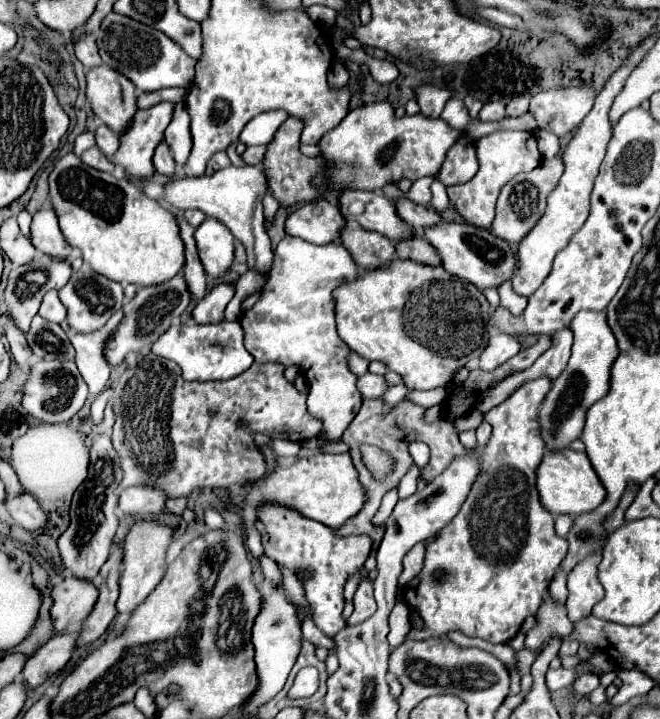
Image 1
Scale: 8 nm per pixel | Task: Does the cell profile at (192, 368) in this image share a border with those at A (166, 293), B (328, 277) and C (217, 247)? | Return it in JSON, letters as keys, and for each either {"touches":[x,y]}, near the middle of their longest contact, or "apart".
{"A":{"touches":[162,334]},"B":{"touches":[244,342]},"C":"apart"}

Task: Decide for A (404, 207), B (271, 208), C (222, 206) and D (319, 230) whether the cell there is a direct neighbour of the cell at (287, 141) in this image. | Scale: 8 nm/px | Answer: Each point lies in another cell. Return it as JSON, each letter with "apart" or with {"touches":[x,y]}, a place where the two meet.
{"A":"apart","B":{"touches":[275,198]},"C":{"touches":[266,176]},"D":{"touches":[310,201]}}

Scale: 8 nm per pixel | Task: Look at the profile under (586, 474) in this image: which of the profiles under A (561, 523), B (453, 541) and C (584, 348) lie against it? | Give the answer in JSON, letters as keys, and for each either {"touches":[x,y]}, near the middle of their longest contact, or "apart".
{"A":{"touches":[564,513]},"B":{"touches":[536,488]},"C":{"touches":[557,450]}}

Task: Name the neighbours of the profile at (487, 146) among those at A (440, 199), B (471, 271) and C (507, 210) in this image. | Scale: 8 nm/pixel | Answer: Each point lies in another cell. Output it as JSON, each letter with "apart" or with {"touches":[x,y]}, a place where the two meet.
{"A":{"touches":[449,198]},"B":{"touches":[476,225]},"C":{"touches":[506,183]}}

